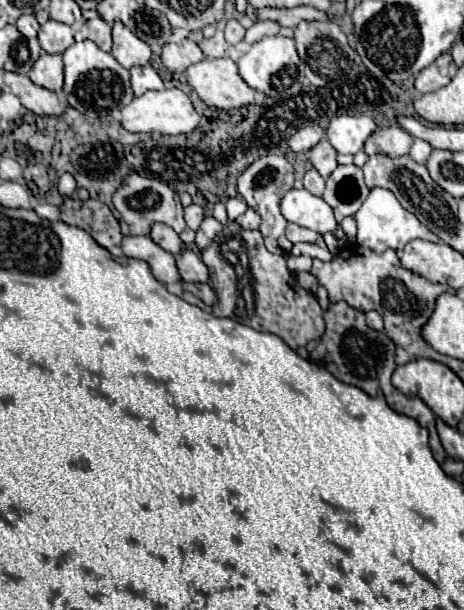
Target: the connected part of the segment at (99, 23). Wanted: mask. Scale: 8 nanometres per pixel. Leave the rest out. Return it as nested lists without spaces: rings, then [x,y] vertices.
[[[97,17],[93,21],[87,21],[81,27],[81,35],[85,39],[95,41],[103,51],[111,51],[111,27],[101,17]]]

